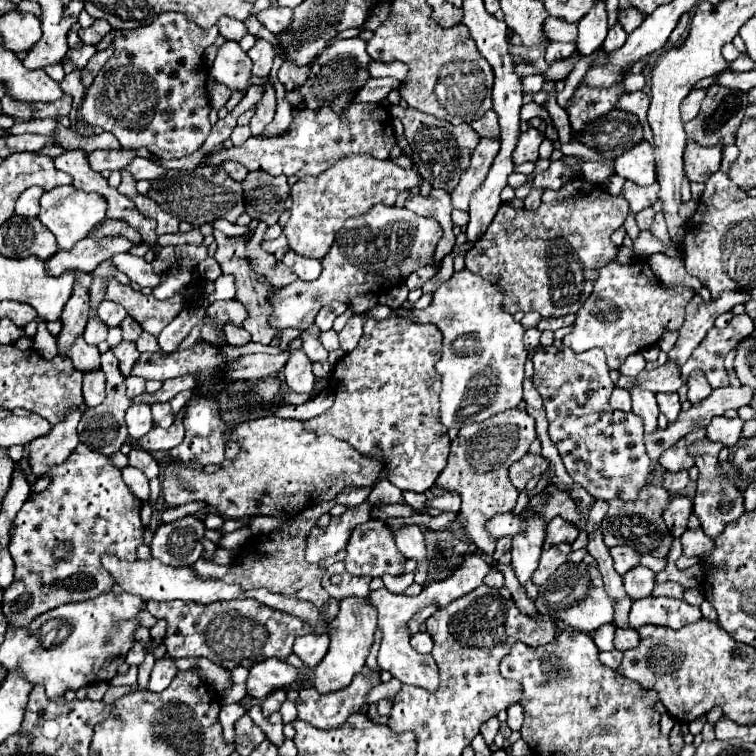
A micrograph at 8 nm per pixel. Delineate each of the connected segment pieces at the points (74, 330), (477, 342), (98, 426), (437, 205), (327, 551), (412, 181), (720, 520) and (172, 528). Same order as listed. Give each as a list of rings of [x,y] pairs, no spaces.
[[[74,285],[72,297],[64,305],[64,311],[60,317],[64,327],[62,327],[60,337],[58,337],[58,353],[62,357],[66,357],[66,351],[74,343],[74,337],[80,337],[84,333],[84,327],[88,321],[88,311],[90,311],[90,299],[88,299],[86,287]]]
[[[466,267],[454,273],[446,283],[434,291],[432,303],[424,309],[388,309],[384,305],[372,307],[366,317],[354,315],[340,331],[340,347],[348,353],[358,345],[358,329],[362,329],[368,317],[382,319],[390,313],[410,313],[414,321],[432,323],[444,333],[442,359],[436,369],[442,375],[442,407],[440,421],[448,429],[460,429],[464,419],[488,419],[506,409],[518,407],[522,401],[524,363],[528,349],[524,347],[524,327],[504,311],[504,293],[498,285],[470,273]]]
[[[106,351],[106,353],[102,355],[100,369],[102,369],[104,375],[106,375],[106,399],[104,399],[104,403],[100,403],[100,405],[96,405],[96,407],[84,409],[82,419],[80,419],[80,423],[78,423],[78,433],[80,433],[80,443],[84,443],[86,447],[92,447],[94,451],[104,453],[104,455],[112,455],[112,453],[120,451],[120,447],[122,447],[122,443],[124,443],[124,441],[122,441],[122,433],[128,433],[128,431],[126,431],[124,413],[126,413],[126,409],[132,405],[132,399],[126,397],[124,375],[120,373],[120,369],[118,369],[118,359],[114,357],[112,351]]]
[[[444,189],[440,191],[430,191],[428,197],[422,197],[420,193],[418,195],[410,195],[404,203],[406,209],[414,211],[416,215],[422,215],[422,217],[432,217],[440,223],[443,229],[443,236],[438,242],[437,247],[443,247],[443,255],[451,253],[455,246],[455,235],[453,233],[453,222],[451,219],[452,213],[452,201],[450,201],[450,193]]]
[[[362,503],[358,507],[346,509],[340,517],[332,517],[326,529],[314,527],[306,539],[306,561],[318,563],[320,559],[336,555],[340,549],[344,549],[354,525],[366,523],[370,519],[370,509],[370,503]]]
[[[362,153],[342,157],[334,167],[318,177],[304,177],[292,185],[292,217],[284,227],[290,249],[304,257],[322,259],[334,243],[334,235],[342,229],[348,217],[366,213],[370,207],[384,203],[394,205],[400,191],[414,191],[420,187],[422,177],[410,169],[398,167],[392,159],[374,159]]]
[[[700,439],[694,445],[690,445],[690,451],[696,459],[696,467],[700,469],[698,491],[696,491],[698,501],[694,501],[694,513],[700,517],[704,533],[712,539],[718,537],[728,523],[732,523],[732,521],[736,521],[738,517],[744,515],[744,497],[742,497],[742,493],[730,479],[722,479],[722,473],[718,471],[720,469],[720,465],[718,465],[720,449],[722,449],[722,445],[714,443],[710,439]]]
[[[186,515],[172,523],[162,523],[150,547],[154,559],[162,561],[164,565],[172,567],[186,567],[194,565],[202,555],[202,537],[204,537],[204,523],[194,517]]]

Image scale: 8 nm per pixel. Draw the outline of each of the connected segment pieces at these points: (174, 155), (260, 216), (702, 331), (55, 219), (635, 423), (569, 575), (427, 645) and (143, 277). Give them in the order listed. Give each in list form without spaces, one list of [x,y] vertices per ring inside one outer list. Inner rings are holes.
[[[160,13],[158,19],[150,25],[118,31],[112,39],[114,55],[94,77],[92,85],[86,89],[80,117],[88,125],[98,125],[104,131],[110,131],[124,149],[146,147],[152,155],[162,159],[180,159],[202,147],[210,133],[210,103],[206,93],[208,69],[204,65],[204,49],[214,43],[219,36],[218,25],[208,30],[198,29],[182,17],[182,13]]]
[[[262,169],[250,171],[242,181],[246,213],[252,219],[264,221],[268,227],[278,223],[282,211],[286,211],[284,201],[290,195],[290,185],[284,175],[270,175]]]
[[[722,291],[722,295],[710,303],[704,303],[696,293],[686,307],[686,321],[680,329],[680,337],[676,347],[668,353],[670,361],[686,363],[690,353],[700,345],[702,337],[714,327],[714,319],[726,311],[732,311],[736,305],[746,305],[750,301],[750,293],[744,291]]]
[[[70,185],[54,187],[52,191],[46,191],[42,195],[38,219],[54,233],[54,237],[58,239],[58,245],[62,249],[70,249],[74,243],[84,239],[96,225],[100,225],[106,219],[106,201],[102,201],[102,197],[98,197],[98,193],[76,191]]]
[[[538,347],[532,355],[534,377],[546,417],[550,423],[550,439],[560,451],[566,471],[596,499],[622,499],[638,497],[638,489],[652,485],[654,473],[644,449],[644,425],[634,413],[614,411],[608,403],[614,383],[602,349],[588,351],[588,359],[576,359],[568,347]]]
[[[564,563],[564,565],[560,565],[546,579],[546,583],[540,587],[534,605],[540,613],[544,613],[544,615],[550,613],[558,621],[566,621],[572,629],[578,629],[584,633],[592,633],[600,625],[612,623],[612,619],[614,619],[614,605],[606,597],[602,577],[600,577],[596,567],[588,567],[586,563],[568,563],[568,565]]]
[[[416,633],[412,639],[410,639],[410,645],[418,651],[418,653],[430,653],[432,651],[432,637],[428,633]]]
[[[118,253],[114,255],[114,267],[126,273],[140,287],[156,287],[160,283],[160,277],[152,273],[152,263],[144,261],[144,257],[134,257],[130,253]]]

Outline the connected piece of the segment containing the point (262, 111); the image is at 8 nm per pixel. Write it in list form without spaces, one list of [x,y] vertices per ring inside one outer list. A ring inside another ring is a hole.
[[[262,85],[264,87],[264,95],[262,99],[254,105],[254,117],[250,121],[250,129],[252,135],[260,135],[262,129],[274,119],[274,111],[276,111],[276,95],[274,95],[274,87],[272,85]]]

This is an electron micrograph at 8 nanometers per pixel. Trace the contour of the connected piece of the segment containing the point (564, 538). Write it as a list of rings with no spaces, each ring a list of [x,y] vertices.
[[[554,517],[550,523],[548,523],[548,537],[546,537],[546,543],[544,543],[544,549],[550,549],[554,545],[560,545],[560,543],[574,543],[576,537],[578,537],[578,529],[574,523],[562,519],[562,517]]]

